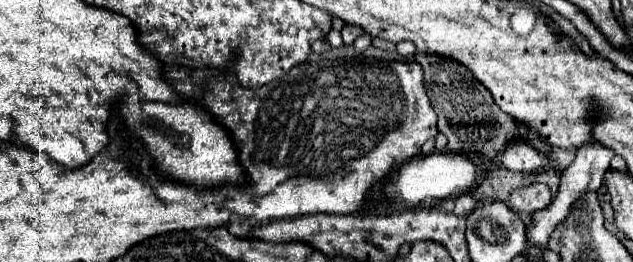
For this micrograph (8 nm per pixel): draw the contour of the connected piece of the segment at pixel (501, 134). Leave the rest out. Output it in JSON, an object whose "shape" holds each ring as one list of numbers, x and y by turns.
{"shape":[[415,55,425,71,425,89,431,99,431,105,439,117,439,131,447,135,449,149,455,153,471,153,471,155,483,155,483,161,493,161,495,155,505,149,505,145,511,139,527,139,533,147,541,151,549,151,549,145,545,145,535,133,531,133,527,127,517,125,513,117,505,115,493,101,491,93,473,77,473,73,463,67,461,63,437,57,437,55]]}

